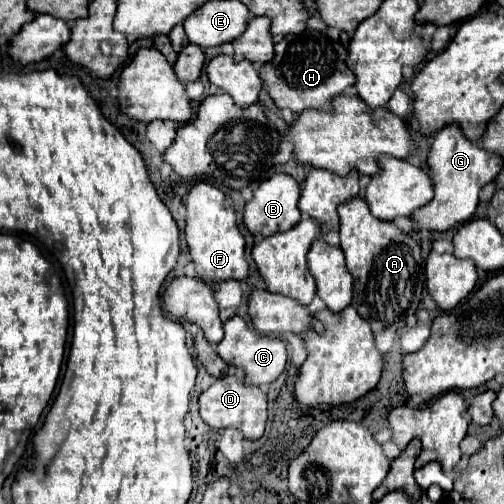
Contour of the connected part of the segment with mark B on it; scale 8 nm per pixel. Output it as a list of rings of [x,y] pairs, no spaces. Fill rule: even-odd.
[[[274,174],[272,178],[258,184],[258,188],[254,190],[254,198],[246,202],[246,208],[244,208],[246,228],[252,234],[262,234],[262,236],[270,236],[270,234],[292,228],[302,218],[300,208],[298,208],[298,198],[300,198],[298,182],[288,174]]]

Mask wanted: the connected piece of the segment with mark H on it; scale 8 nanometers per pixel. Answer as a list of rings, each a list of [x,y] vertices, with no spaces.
[[[306,30],[300,36],[284,36],[276,44],[274,60],[260,68],[260,76],[278,108],[290,108],[296,114],[308,108],[330,112],[332,98],[356,84],[356,76],[346,66],[346,58],[348,50],[338,40],[338,34]]]

